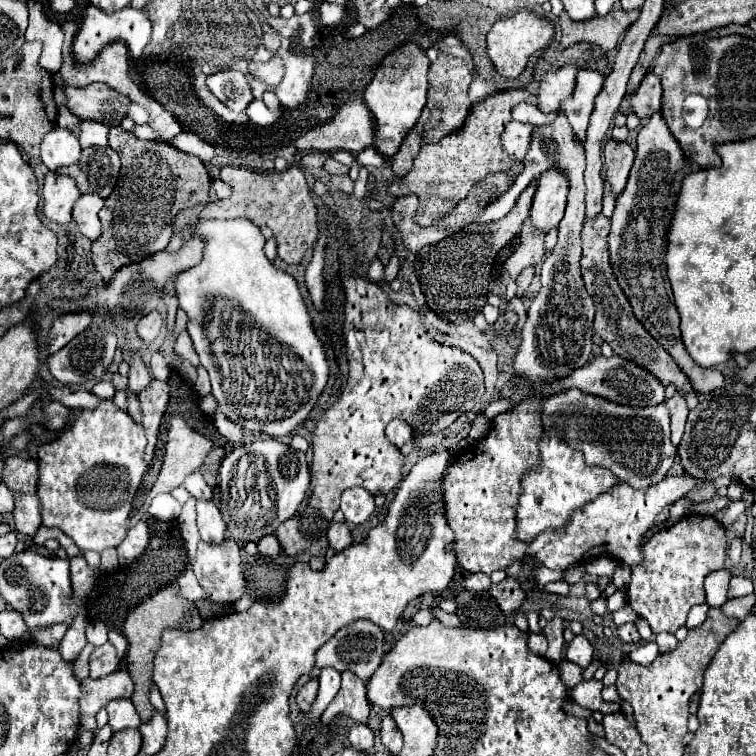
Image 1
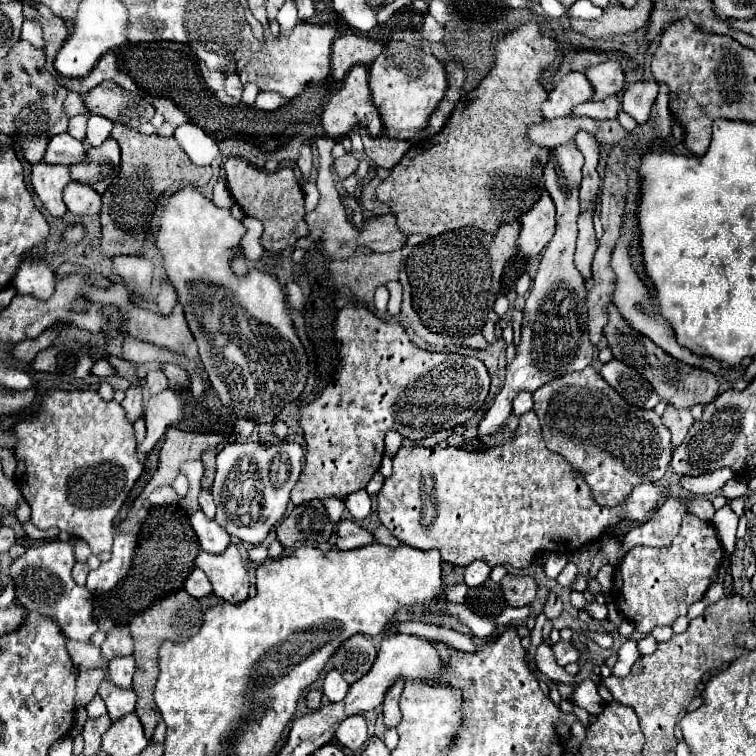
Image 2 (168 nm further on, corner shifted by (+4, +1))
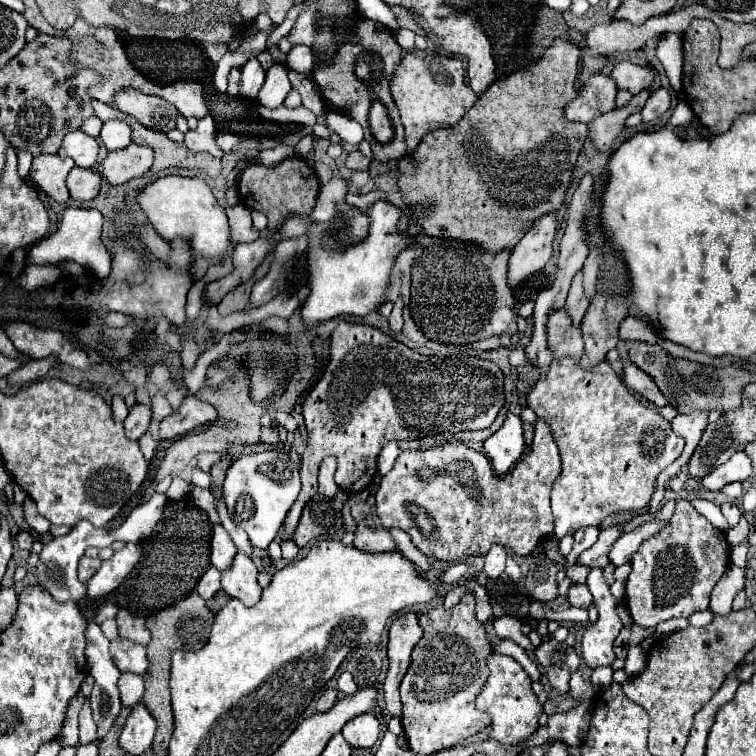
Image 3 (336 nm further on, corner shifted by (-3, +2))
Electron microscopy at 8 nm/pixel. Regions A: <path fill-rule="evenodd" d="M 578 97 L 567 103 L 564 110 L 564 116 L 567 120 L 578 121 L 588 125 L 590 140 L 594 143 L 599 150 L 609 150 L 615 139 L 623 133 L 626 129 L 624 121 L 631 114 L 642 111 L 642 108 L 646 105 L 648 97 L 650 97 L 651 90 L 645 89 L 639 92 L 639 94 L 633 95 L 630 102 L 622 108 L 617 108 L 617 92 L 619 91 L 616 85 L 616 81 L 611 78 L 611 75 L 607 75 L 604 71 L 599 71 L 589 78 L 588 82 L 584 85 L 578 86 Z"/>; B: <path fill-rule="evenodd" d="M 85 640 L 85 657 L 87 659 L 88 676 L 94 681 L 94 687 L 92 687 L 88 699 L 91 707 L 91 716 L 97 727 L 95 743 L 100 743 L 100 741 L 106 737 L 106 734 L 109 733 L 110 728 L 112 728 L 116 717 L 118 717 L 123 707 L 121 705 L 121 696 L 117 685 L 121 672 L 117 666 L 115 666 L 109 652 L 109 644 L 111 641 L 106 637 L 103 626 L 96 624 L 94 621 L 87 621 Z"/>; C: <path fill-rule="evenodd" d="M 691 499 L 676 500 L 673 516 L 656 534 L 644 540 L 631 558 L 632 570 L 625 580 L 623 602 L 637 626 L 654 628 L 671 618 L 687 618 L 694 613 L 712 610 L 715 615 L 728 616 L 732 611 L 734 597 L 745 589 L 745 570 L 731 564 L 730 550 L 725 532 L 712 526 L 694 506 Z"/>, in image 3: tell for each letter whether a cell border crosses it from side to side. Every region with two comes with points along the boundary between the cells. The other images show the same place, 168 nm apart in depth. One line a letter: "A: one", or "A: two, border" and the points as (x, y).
A: two, border (616, 108), (601, 113), (589, 125)
B: one
C: two, border (730, 562), (711, 590), (709, 608)

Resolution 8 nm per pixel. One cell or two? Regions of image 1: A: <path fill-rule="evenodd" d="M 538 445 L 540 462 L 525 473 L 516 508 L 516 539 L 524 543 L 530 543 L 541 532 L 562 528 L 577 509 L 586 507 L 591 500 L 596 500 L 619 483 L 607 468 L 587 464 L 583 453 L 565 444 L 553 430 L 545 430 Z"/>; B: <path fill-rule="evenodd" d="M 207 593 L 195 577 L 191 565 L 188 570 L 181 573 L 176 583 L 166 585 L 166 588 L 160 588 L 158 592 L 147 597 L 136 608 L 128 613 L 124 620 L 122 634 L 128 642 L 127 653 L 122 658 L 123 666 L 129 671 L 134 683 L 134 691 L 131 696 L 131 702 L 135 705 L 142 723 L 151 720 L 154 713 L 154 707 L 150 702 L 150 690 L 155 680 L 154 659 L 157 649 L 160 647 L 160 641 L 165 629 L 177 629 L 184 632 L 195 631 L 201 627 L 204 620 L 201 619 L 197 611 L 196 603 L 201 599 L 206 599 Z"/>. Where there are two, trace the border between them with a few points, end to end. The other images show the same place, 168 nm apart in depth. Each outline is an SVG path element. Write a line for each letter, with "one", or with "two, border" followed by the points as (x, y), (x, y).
A: one
B: two, border (175, 583), (179, 587), (179, 593), (195, 603)

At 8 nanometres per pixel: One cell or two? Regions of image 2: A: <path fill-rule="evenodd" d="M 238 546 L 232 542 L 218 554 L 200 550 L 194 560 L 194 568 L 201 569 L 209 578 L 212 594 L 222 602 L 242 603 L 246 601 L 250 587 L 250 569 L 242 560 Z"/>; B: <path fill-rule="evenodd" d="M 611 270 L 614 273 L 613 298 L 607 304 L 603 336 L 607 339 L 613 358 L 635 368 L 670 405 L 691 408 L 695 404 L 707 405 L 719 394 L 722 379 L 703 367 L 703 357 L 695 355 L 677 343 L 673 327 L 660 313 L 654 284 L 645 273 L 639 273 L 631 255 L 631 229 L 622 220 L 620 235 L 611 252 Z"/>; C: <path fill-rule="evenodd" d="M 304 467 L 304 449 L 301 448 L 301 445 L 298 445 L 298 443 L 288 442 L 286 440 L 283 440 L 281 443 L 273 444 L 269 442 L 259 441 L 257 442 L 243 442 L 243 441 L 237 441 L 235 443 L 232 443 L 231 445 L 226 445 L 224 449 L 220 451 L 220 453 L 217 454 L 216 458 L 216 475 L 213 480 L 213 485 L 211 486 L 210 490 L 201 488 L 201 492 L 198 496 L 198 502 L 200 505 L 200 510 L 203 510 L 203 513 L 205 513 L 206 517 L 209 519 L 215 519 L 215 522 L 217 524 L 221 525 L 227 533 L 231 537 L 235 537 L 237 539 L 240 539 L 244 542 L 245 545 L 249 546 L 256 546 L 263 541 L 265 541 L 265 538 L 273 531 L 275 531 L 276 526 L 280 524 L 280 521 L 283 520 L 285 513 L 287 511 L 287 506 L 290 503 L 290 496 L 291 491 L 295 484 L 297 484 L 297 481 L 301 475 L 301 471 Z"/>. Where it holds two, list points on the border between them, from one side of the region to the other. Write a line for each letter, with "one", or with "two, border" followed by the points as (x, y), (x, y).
A: one
B: two, border (612, 299), (620, 314), (631, 326), (675, 358), (704, 370)
C: two, border (210, 489), (215, 506), (214, 518)

